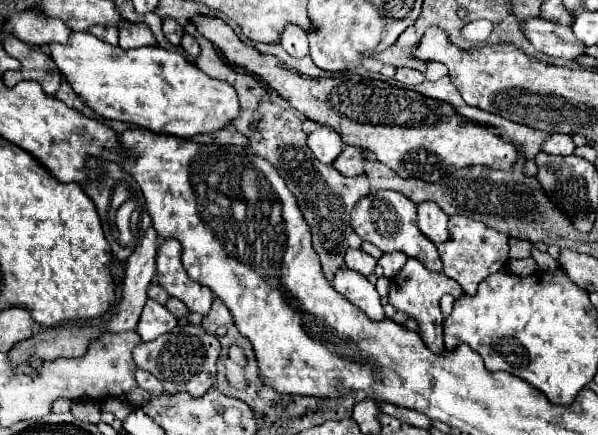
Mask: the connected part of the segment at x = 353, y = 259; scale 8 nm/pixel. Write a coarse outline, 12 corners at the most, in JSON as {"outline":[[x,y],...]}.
{"outline":[[349,248],[345,266],[369,276],[377,260],[361,248]]}

